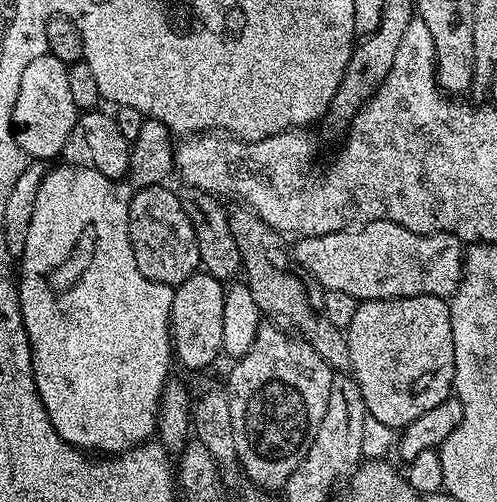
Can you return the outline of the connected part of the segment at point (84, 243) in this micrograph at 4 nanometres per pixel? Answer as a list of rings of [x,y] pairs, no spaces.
[[[62,164],[43,175],[40,190],[36,194],[36,206],[32,210],[32,222],[28,226],[28,242],[24,242],[20,257],[22,272],[20,268],[16,280],[18,301],[24,330],[30,339],[30,360],[34,363],[36,390],[56,434],[65,444],[71,444],[86,454],[121,454],[147,443],[155,435],[158,426],[158,403],[162,401],[162,392],[171,379],[170,311],[174,288],[144,279],[140,274],[140,266],[136,266],[136,254],[132,254],[128,225],[128,206],[134,195],[126,191],[125,183],[105,184],[102,175],[93,166],[83,164]]]

